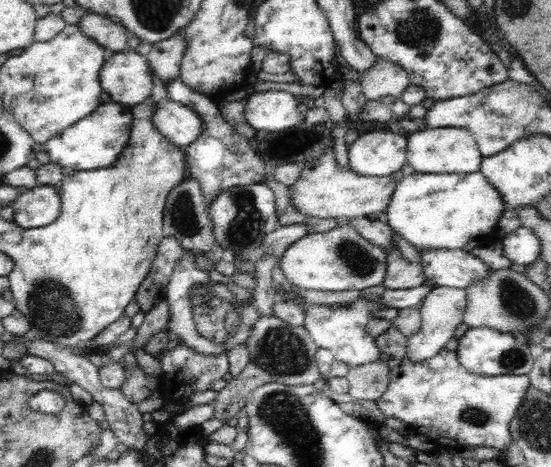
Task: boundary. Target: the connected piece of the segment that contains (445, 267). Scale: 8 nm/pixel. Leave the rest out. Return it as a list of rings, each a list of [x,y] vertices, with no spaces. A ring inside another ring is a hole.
[[[424,249],[421,251],[423,273],[436,287],[460,288],[489,274],[492,267],[465,250]]]

